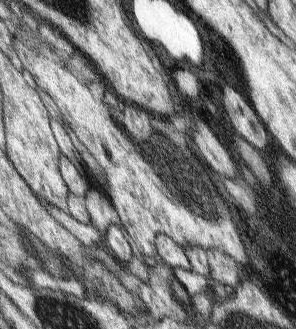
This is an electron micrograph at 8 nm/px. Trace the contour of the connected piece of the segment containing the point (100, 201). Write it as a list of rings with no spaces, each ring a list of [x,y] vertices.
[[[91,186],[84,197],[84,204],[90,214],[91,223],[96,226],[102,238],[110,224],[121,226],[120,217],[104,190]]]

